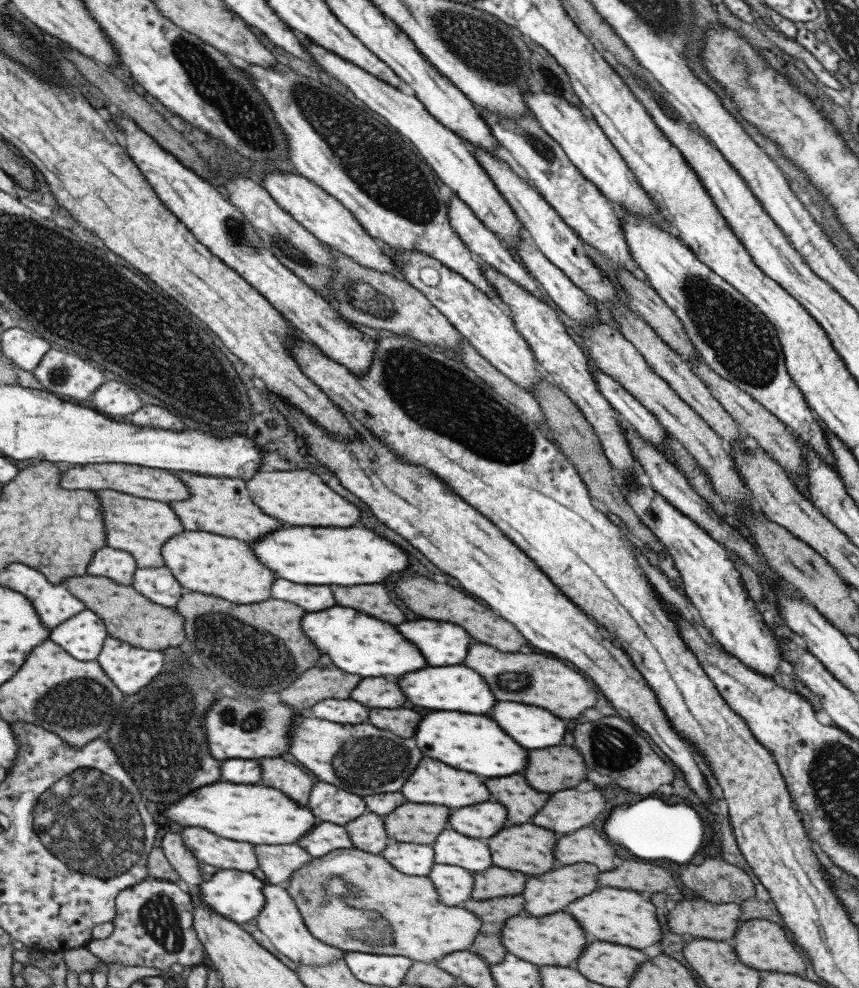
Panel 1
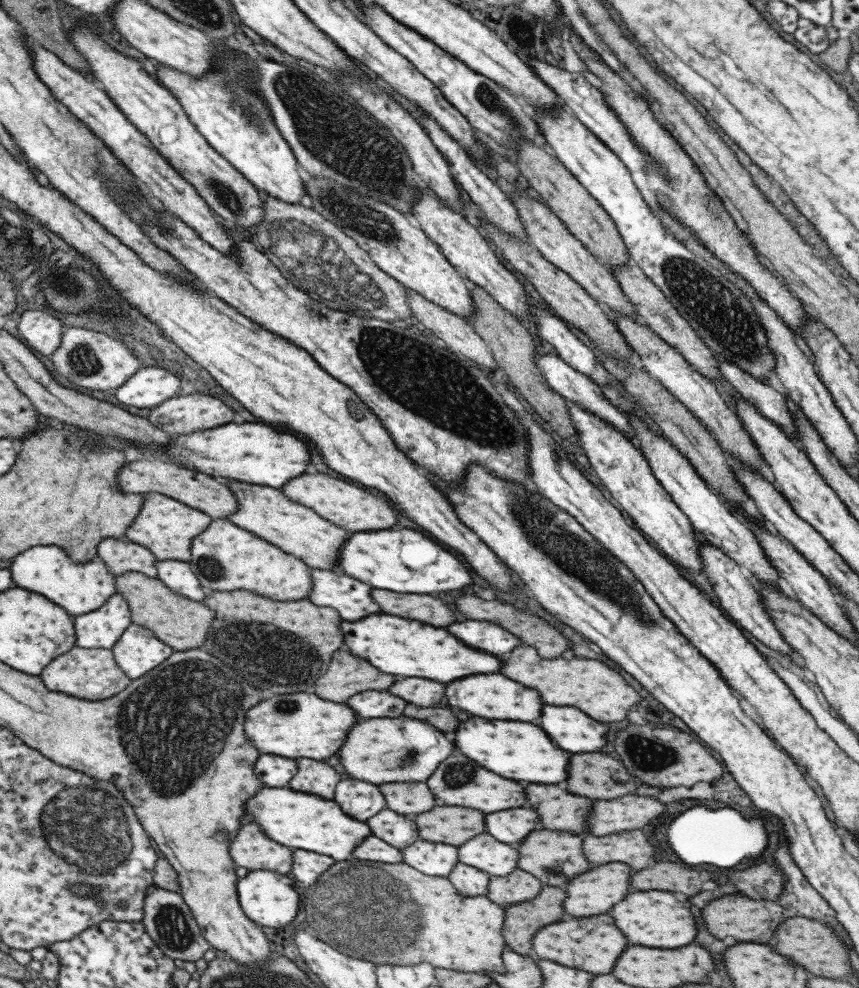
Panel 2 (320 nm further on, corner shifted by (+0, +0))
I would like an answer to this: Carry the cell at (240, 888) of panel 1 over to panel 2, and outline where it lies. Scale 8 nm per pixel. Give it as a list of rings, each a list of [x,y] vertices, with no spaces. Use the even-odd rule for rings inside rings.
[[[256,870],[248,871],[236,882],[235,888],[237,900],[241,907],[241,912],[246,918],[256,925],[267,926],[269,928],[281,928],[285,924],[293,921],[297,914],[297,888],[293,885],[294,880],[288,875],[278,872]]]

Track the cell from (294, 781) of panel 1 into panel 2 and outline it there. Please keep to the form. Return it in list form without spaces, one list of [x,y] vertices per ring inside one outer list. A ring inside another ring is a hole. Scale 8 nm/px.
[[[296,759],[295,775],[289,779],[286,787],[331,800],[339,781],[341,774],[326,763],[313,759]]]

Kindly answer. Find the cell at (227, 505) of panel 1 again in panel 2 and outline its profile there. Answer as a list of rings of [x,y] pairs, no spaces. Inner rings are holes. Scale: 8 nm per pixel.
[[[230,479],[226,484],[238,500],[238,507],[225,519],[302,560],[309,568],[335,570],[339,548],[346,542],[350,531],[335,528],[306,506],[289,500],[279,489]]]

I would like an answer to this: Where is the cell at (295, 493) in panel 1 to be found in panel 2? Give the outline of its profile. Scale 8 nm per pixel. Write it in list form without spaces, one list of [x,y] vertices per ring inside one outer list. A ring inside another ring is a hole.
[[[304,472],[301,476],[296,476],[282,484],[279,490],[289,500],[315,510],[315,514],[351,533],[383,530],[395,526],[397,522],[393,508],[387,504],[383,496],[377,496],[375,491],[353,486],[325,473]]]

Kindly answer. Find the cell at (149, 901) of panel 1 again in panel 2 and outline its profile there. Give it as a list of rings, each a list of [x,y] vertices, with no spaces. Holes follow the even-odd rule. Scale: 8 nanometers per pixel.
[[[155,887],[151,893],[146,893],[143,901],[143,917],[140,922],[155,946],[167,958],[195,962],[202,958],[205,950],[211,948],[210,944],[202,937],[198,924],[193,920],[190,910],[178,892]]]

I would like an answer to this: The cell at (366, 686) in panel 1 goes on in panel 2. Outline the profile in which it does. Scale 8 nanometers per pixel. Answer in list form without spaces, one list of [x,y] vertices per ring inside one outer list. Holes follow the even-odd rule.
[[[403,678],[389,686],[389,692],[393,696],[399,696],[421,708],[441,702],[443,690],[445,690],[445,684],[439,684],[433,680],[419,680],[419,678]]]

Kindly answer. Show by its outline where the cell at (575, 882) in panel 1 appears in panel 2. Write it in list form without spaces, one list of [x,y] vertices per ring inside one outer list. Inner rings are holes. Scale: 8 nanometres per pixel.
[[[603,864],[577,876],[565,886],[565,912],[577,918],[609,912],[615,902],[621,902],[627,896],[629,876],[631,868],[625,864]]]

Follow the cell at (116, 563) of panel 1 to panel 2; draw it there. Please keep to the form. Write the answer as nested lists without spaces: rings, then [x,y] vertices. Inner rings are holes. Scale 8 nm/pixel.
[[[104,538],[98,542],[95,556],[99,557],[115,576],[126,572],[140,572],[156,578],[156,558],[143,545],[122,538]]]

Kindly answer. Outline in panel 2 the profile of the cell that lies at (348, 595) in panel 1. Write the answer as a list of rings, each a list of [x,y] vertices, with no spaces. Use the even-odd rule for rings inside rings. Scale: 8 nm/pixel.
[[[370,590],[371,598],[379,604],[381,612],[391,616],[403,616],[409,620],[419,620],[431,626],[447,626],[455,622],[455,614],[445,606],[445,602],[431,596],[411,596],[395,594],[390,590]]]

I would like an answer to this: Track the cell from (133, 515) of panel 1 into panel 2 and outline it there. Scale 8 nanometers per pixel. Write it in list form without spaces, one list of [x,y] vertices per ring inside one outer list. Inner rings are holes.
[[[149,492],[146,493],[141,510],[135,516],[131,526],[125,531],[122,539],[148,548],[157,561],[180,560],[188,562],[191,541],[207,528],[210,521],[210,516],[201,511],[158,492]]]

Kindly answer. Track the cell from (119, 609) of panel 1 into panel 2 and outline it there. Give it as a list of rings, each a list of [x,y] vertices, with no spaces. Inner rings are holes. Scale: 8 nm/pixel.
[[[126,572],[116,576],[115,590],[115,593],[122,594],[127,601],[131,622],[148,628],[153,636],[163,641],[165,646],[169,646],[172,652],[201,648],[215,616],[215,612],[209,610],[203,602],[175,594],[160,580],[142,575],[140,572]]]

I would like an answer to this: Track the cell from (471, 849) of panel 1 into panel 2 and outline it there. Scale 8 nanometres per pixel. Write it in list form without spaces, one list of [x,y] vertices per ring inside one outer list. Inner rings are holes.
[[[478,834],[458,846],[458,862],[487,872],[489,876],[507,876],[517,866],[517,848],[487,834]]]

